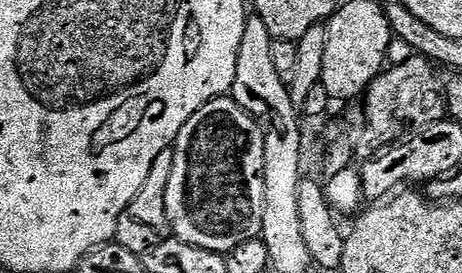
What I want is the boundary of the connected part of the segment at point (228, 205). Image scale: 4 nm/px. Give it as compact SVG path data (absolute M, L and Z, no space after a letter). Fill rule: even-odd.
M231 96L216 97L206 103L182 127L174 146L174 171L166 187L166 215L171 236L202 247L206 251L227 253L261 236L266 187L264 186L264 140L262 127Z

